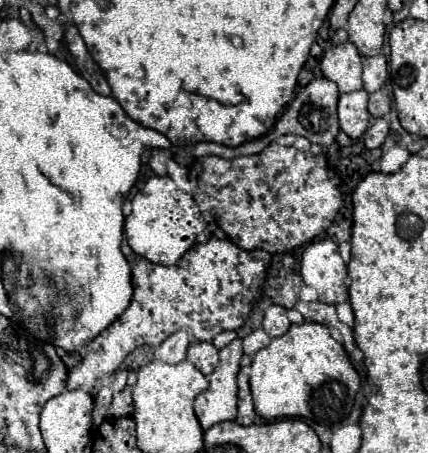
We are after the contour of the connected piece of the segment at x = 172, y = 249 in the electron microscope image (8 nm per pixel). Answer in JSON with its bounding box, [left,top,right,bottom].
[125,175,203,265]

